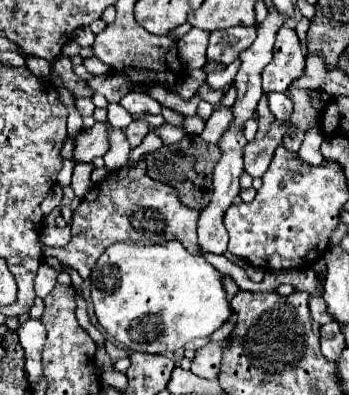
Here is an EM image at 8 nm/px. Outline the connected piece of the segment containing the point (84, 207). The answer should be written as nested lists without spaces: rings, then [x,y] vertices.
[[[141,157],[135,163],[135,167],[125,165],[109,173],[103,181],[95,183],[75,209],[69,245],[61,249],[43,245],[45,257],[57,257],[63,265],[79,271],[83,279],[89,279],[99,255],[103,255],[105,247],[113,243],[125,243],[125,241],[165,243],[177,239],[183,243],[187,251],[199,255],[199,243],[197,243],[199,211],[179,203],[177,191],[165,183],[153,181],[145,173],[145,169],[147,169],[145,157]]]

